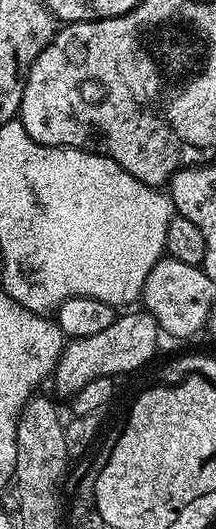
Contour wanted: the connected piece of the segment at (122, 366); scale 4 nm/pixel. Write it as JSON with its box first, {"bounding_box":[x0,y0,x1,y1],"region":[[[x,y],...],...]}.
{"bounding_box":[54,309,162,397],"region":[[[140,309],[133,315],[121,314],[109,328],[100,333],[73,338],[56,362],[54,380],[56,379],[57,393],[71,397],[78,394],[90,381],[128,375],[131,371],[146,366],[155,357],[160,339],[162,340],[162,332],[155,317]]]}

